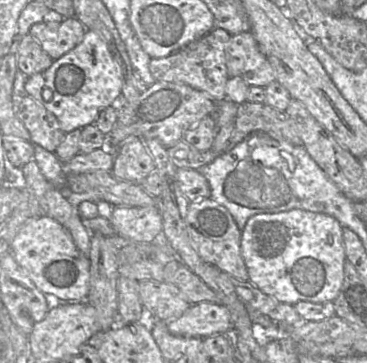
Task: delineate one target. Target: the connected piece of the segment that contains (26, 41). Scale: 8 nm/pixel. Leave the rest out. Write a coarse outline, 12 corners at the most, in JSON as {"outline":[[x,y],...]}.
{"outline":[[30,34],[20,38],[18,70],[43,73],[54,61]]}

